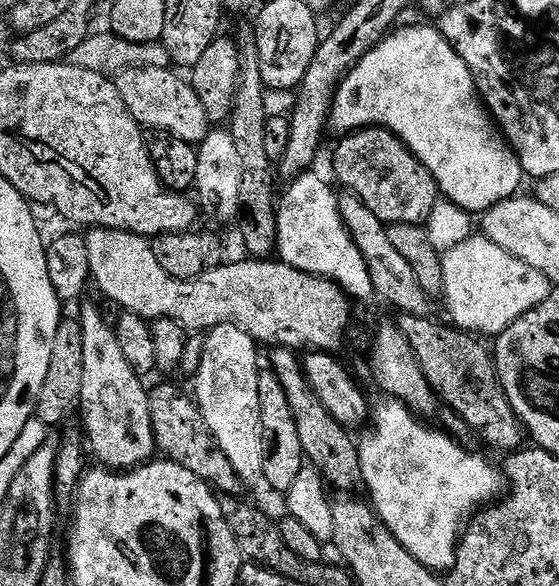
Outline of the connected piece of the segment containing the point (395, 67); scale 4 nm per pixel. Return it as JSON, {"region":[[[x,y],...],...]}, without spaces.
{"region":[[[402,25],[387,34],[343,77],[334,97],[334,105],[330,108],[329,126],[333,130],[335,127],[338,133],[359,131],[361,127],[388,129],[400,137],[400,141],[404,141],[411,153],[426,166],[428,173],[432,173],[439,192],[445,198],[451,199],[465,211],[484,213],[500,201],[515,198],[519,194],[518,186],[524,180],[522,166],[518,155],[510,148],[478,98],[468,65],[464,65],[437,26],[418,26]]]}

